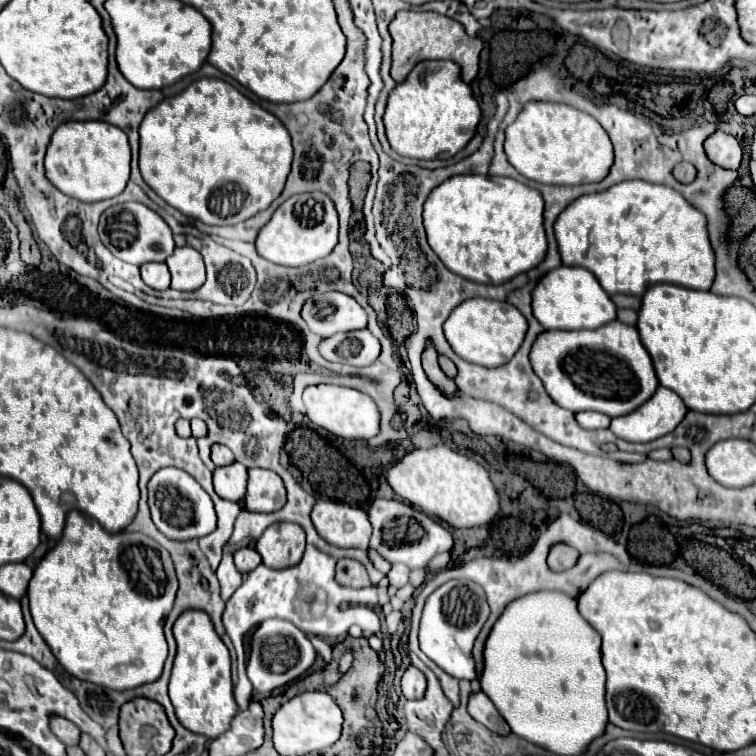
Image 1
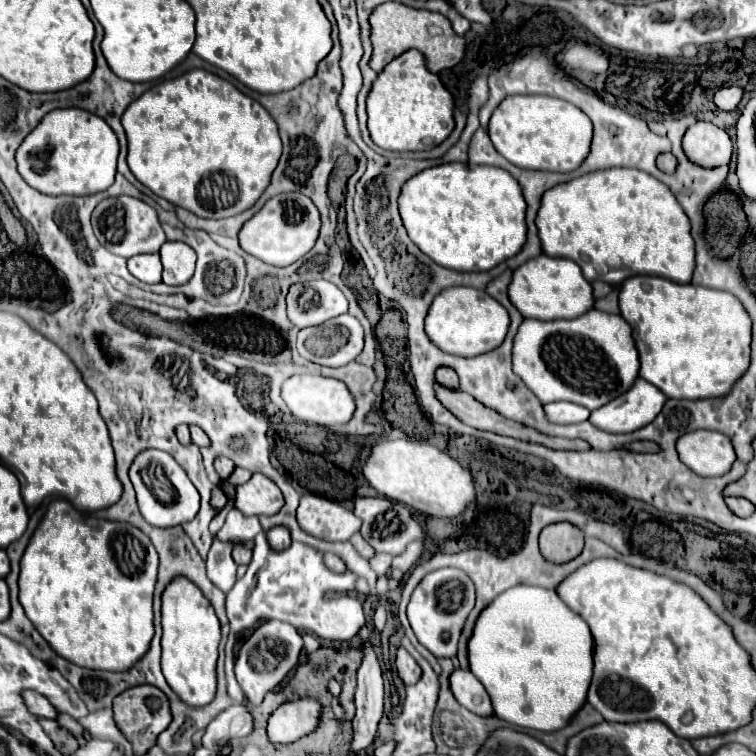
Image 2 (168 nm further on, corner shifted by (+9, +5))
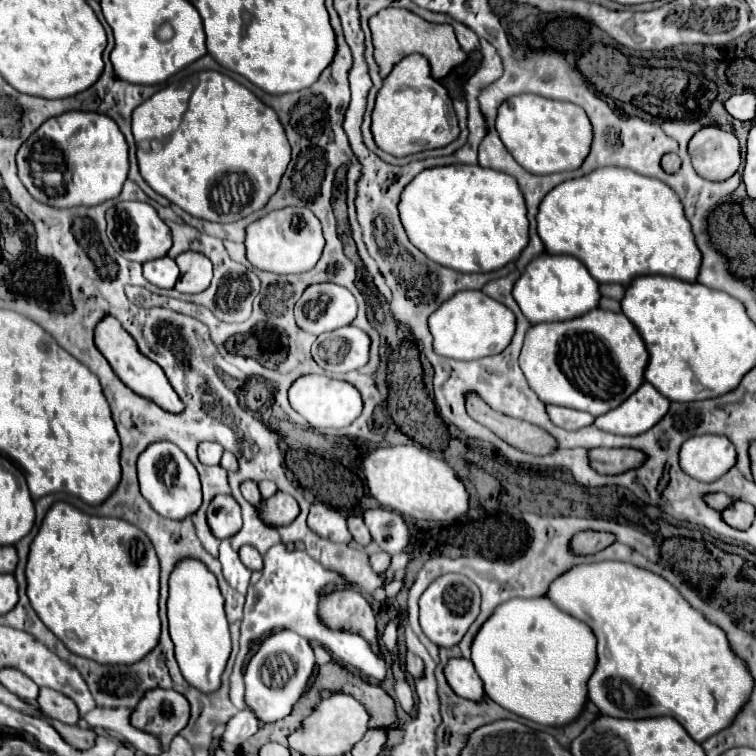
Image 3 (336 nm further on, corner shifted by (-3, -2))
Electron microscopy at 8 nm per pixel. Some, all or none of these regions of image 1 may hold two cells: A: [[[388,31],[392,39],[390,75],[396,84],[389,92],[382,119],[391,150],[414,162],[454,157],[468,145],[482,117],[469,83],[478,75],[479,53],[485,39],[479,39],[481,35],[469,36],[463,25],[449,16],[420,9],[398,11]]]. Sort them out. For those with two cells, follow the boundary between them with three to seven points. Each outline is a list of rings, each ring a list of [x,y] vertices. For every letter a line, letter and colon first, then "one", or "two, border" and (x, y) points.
A: two, border (396, 83), (402, 81), (420, 60), (448, 59), (459, 67), (459, 76), (468, 84)

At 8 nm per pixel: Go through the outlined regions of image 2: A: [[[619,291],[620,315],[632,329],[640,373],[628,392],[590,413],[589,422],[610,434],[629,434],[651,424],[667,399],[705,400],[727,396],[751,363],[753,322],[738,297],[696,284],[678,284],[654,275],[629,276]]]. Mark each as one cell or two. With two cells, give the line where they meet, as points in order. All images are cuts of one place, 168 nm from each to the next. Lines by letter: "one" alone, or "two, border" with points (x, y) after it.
A: two, border (639, 377), (653, 383), (667, 398)

